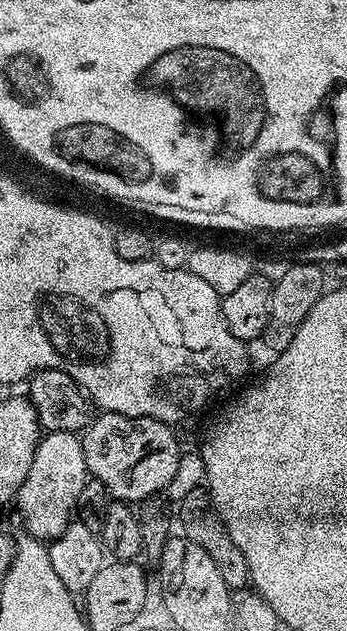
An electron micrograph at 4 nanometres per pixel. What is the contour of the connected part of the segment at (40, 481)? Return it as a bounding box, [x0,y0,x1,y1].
[17,432,89,540]

